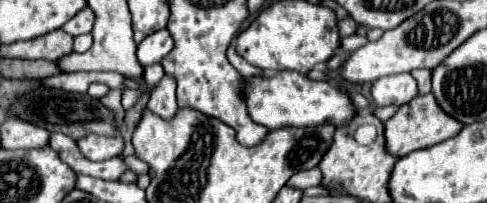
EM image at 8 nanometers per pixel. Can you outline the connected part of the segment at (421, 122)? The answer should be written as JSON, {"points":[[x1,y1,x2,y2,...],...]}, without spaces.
{"points":[[417,95,409,103,401,105,401,109,389,121,385,121,385,149,387,149,389,155,403,157,403,155,407,155,411,151,425,149,425,147,437,145,437,143,441,143,445,139,451,139,461,129,463,129,463,125,459,121,447,117,443,113,443,109,435,103,433,95]]}

